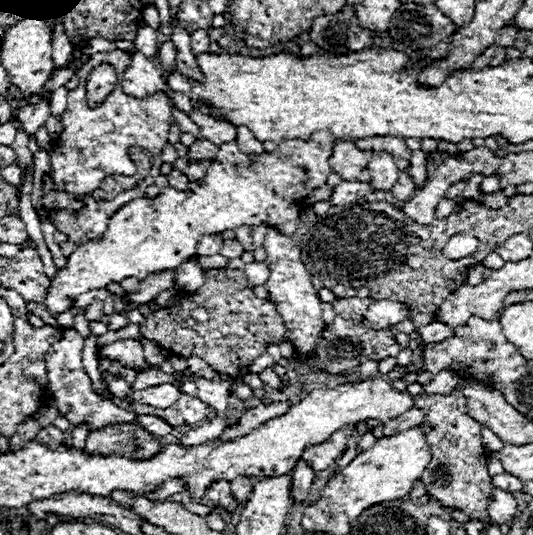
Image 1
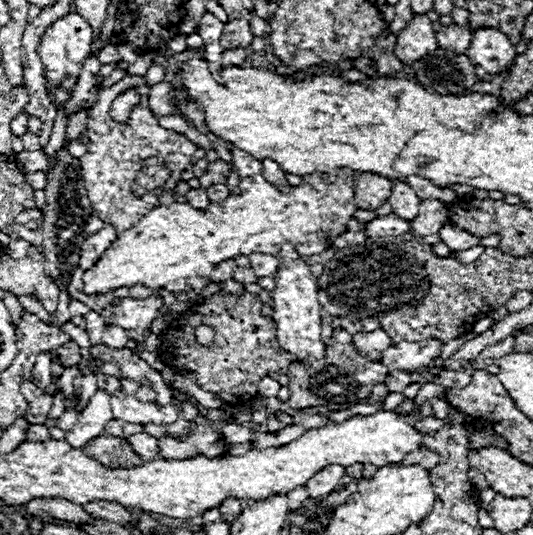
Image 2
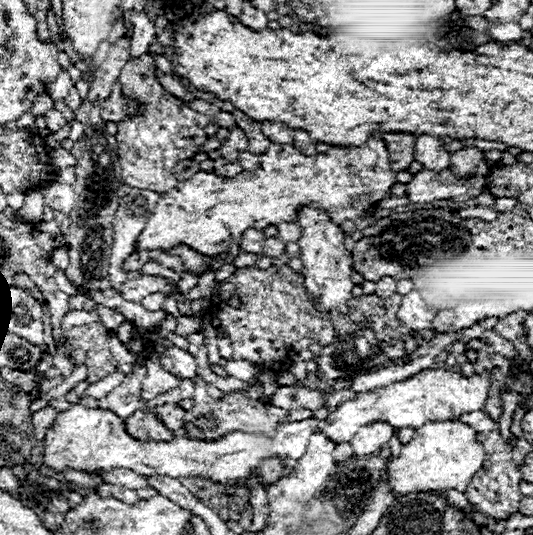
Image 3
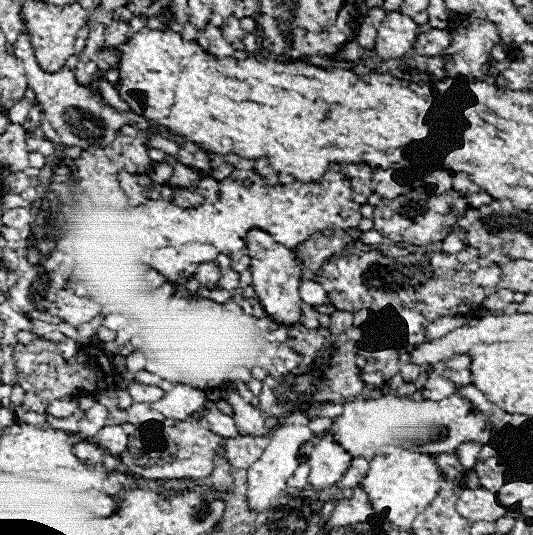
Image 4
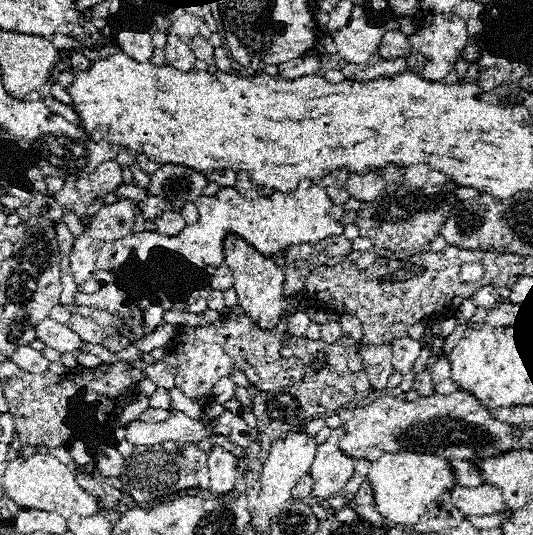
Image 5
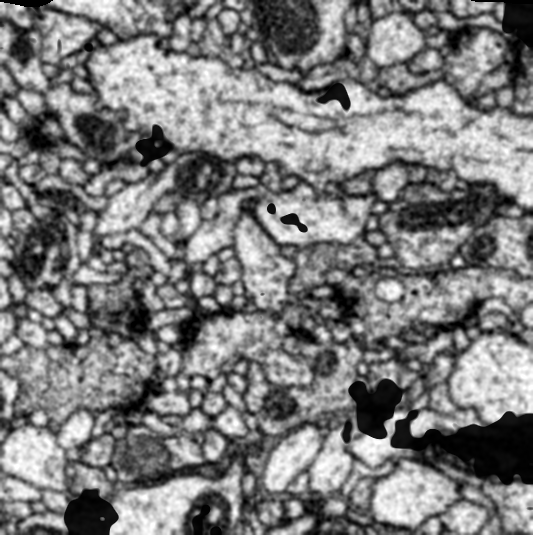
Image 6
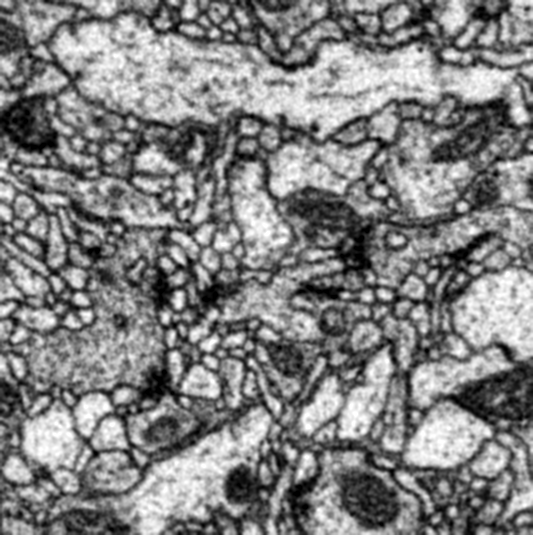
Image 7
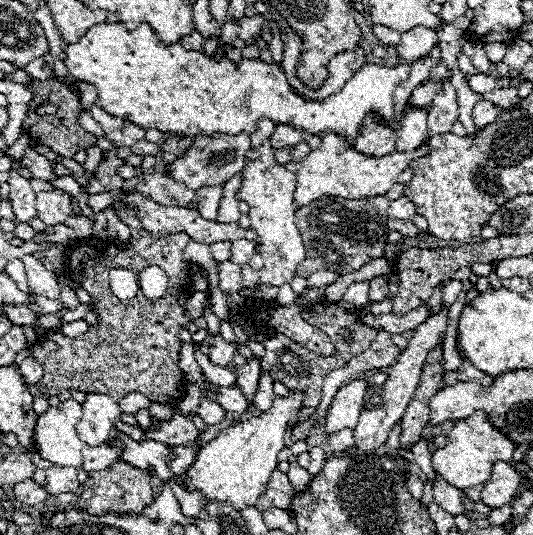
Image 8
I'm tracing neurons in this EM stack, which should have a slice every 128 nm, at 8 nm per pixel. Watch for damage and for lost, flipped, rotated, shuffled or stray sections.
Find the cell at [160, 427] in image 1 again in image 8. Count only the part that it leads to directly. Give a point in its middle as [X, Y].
[97, 458]

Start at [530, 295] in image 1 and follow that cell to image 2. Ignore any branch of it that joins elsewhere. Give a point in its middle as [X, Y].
[532, 341]

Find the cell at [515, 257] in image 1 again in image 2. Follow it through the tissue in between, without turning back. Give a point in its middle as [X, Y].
[522, 301]

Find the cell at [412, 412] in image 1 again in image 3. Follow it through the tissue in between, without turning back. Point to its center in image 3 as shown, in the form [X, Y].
[480, 423]

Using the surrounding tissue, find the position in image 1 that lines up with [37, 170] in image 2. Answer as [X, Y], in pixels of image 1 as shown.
[14, 167]

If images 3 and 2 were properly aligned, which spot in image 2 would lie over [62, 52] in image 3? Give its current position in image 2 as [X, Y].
[39, 76]

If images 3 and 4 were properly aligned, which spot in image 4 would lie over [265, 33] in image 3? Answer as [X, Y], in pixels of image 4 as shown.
[228, 64]

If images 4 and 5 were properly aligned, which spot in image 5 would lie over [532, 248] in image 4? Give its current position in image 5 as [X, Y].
[513, 240]

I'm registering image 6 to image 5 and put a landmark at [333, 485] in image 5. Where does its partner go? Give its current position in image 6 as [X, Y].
[322, 488]

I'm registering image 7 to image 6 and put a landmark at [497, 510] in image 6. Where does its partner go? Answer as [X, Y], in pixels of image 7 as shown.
[521, 449]

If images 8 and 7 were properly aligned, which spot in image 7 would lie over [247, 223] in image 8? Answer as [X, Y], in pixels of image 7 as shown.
[228, 209]

